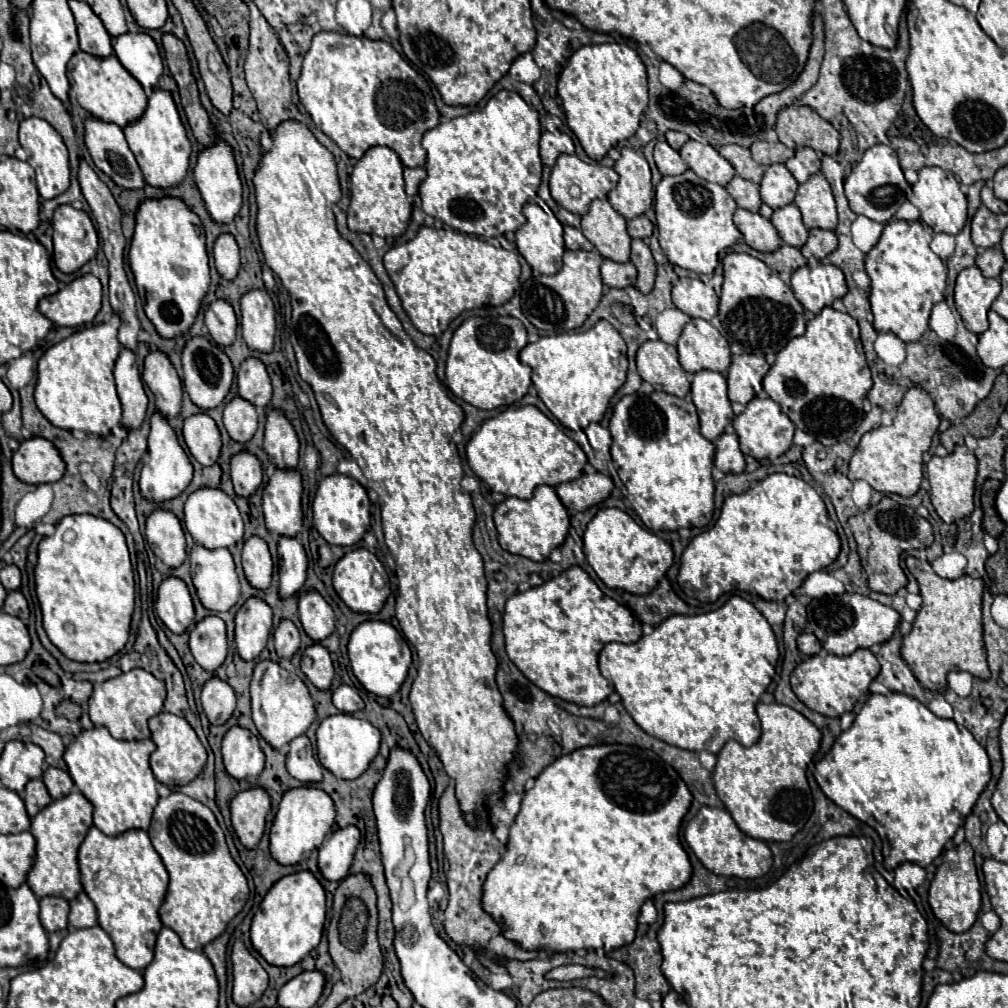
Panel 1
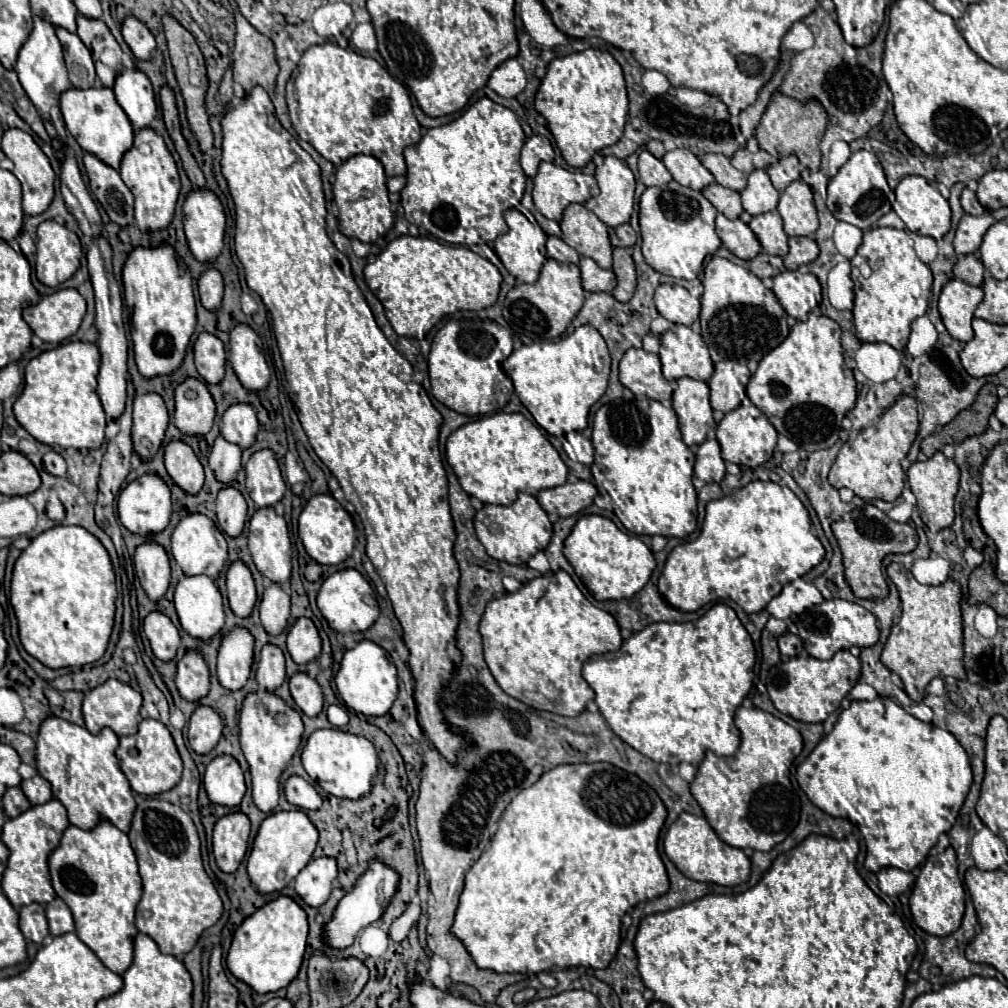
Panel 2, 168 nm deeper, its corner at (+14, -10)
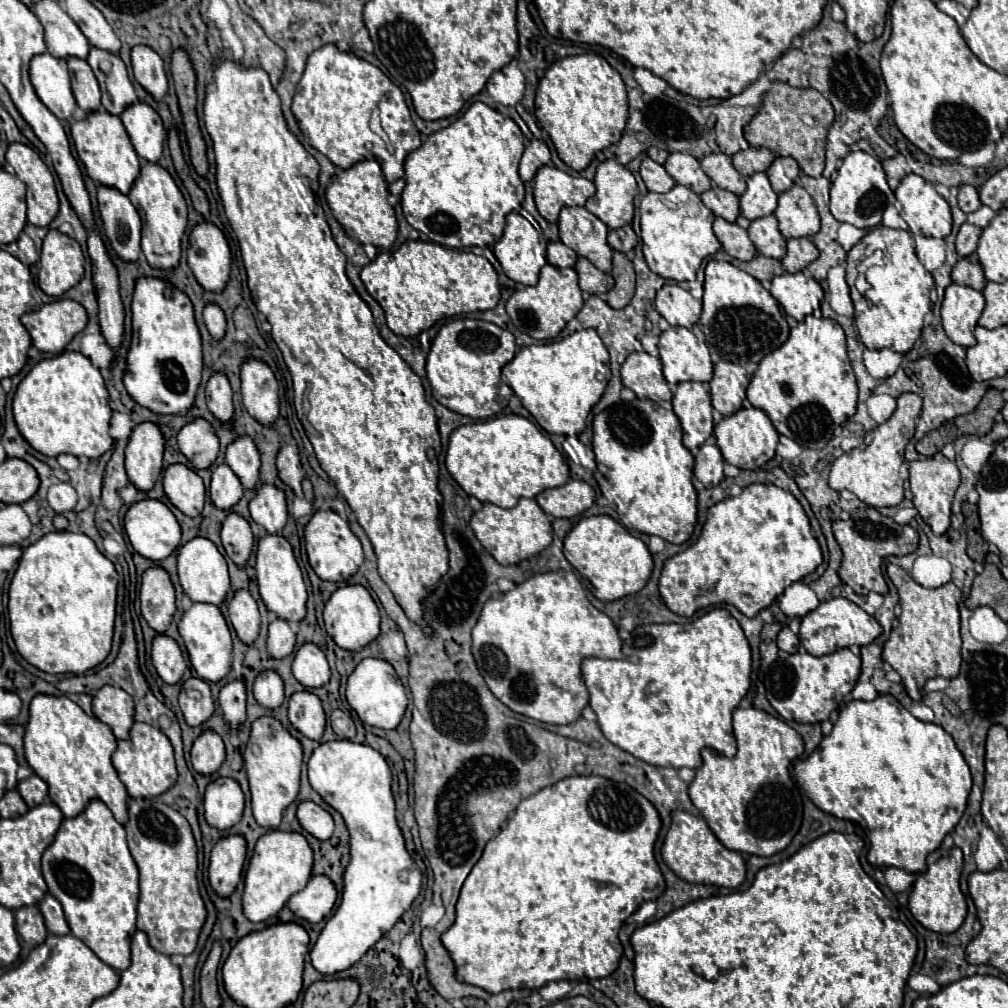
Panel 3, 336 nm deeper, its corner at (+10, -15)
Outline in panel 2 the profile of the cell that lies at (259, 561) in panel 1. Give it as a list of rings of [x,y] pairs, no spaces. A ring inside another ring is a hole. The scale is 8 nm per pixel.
[[[234,562],[226,574],[228,604],[238,618],[248,618],[256,606],[256,588],[244,562]]]

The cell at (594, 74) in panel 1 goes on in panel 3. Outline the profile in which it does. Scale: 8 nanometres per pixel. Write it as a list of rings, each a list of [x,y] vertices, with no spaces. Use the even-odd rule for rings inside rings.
[[[596,53],[572,55],[556,61],[540,79],[536,117],[556,145],[560,159],[574,171],[590,165],[598,151],[620,141],[628,119],[628,95],[620,73]]]

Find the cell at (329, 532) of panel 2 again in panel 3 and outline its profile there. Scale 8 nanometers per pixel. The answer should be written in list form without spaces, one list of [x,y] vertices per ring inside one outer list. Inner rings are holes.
[[[316,511],[304,529],[304,543],[312,569],[320,579],[326,581],[346,581],[350,575],[356,573],[364,559],[358,537],[350,531],[348,521],[342,519],[336,511]]]

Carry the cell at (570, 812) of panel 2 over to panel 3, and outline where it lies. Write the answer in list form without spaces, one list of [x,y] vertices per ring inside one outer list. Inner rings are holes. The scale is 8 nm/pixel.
[[[572,775],[566,779],[560,779],[556,785],[544,787],[542,791],[526,797],[514,811],[514,817],[508,819],[506,827],[488,841],[480,861],[472,867],[470,875],[466,877],[460,899],[456,903],[456,921],[452,927],[442,935],[442,943],[452,955],[458,971],[458,979],[476,987],[482,987],[490,993],[500,993],[506,989],[540,989],[542,985],[550,981],[560,979],[602,979],[610,975],[622,957],[622,945],[618,939],[618,931],[622,923],[638,909],[644,901],[654,901],[662,891],[666,889],[664,877],[660,873],[660,867],[654,859],[654,843],[660,831],[660,815],[656,807],[642,797],[636,789],[632,789],[628,783],[618,783],[600,775]]]

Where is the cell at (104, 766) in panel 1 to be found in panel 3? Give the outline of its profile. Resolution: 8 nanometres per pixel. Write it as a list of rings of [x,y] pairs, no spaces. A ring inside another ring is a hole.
[[[36,695],[32,699],[30,721],[24,735],[26,761],[34,773],[48,783],[50,799],[60,807],[64,817],[78,817],[90,801],[100,799],[112,811],[114,819],[126,825],[130,797],[112,765],[116,745],[118,741],[110,727],[96,717],[88,717],[68,697]]]

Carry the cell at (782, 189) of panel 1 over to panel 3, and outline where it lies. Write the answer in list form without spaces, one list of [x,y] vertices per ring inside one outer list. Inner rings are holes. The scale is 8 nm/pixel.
[[[754,173],[748,177],[748,189],[740,197],[740,211],[746,219],[754,221],[772,215],[778,205],[778,195],[774,193],[768,177],[764,173]]]

